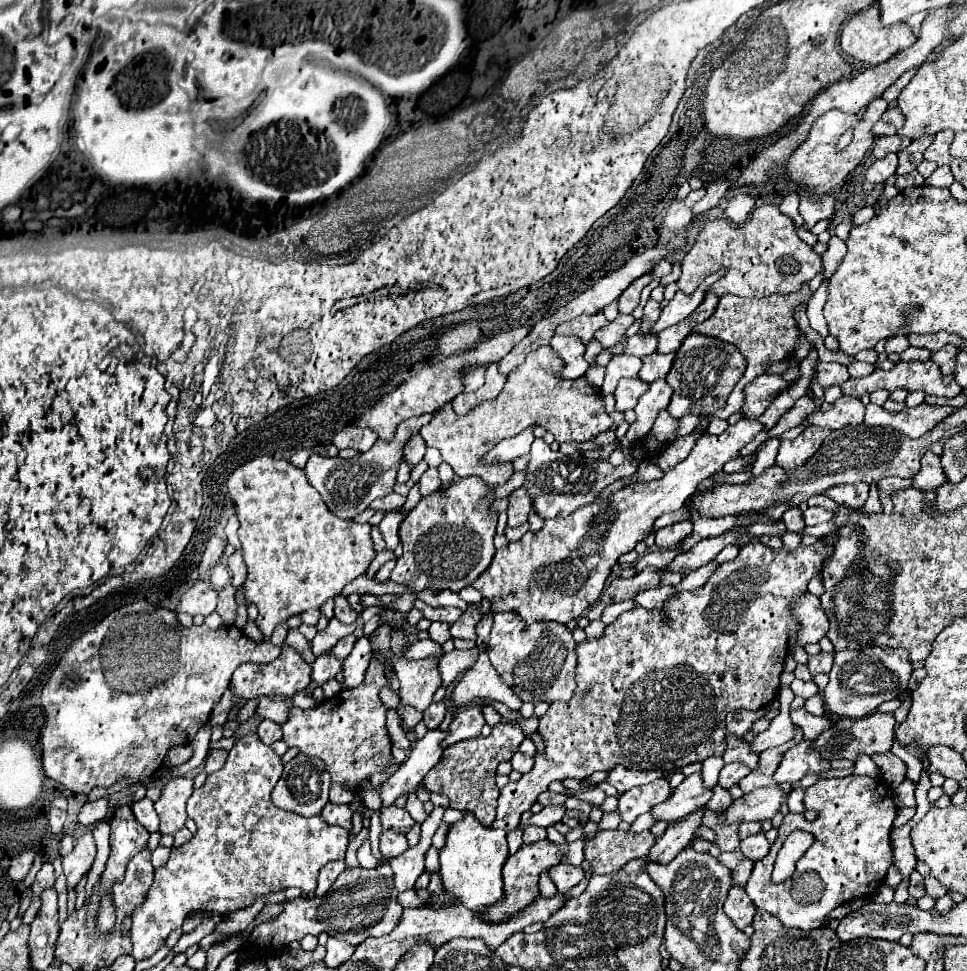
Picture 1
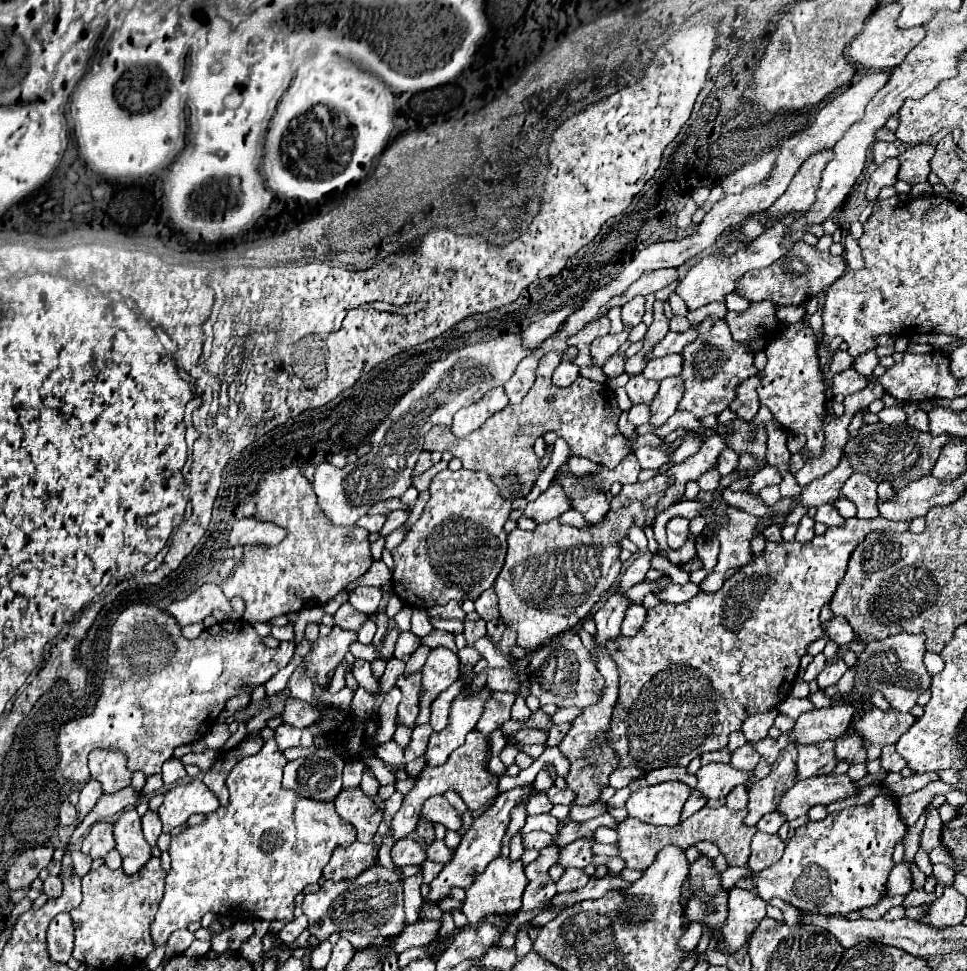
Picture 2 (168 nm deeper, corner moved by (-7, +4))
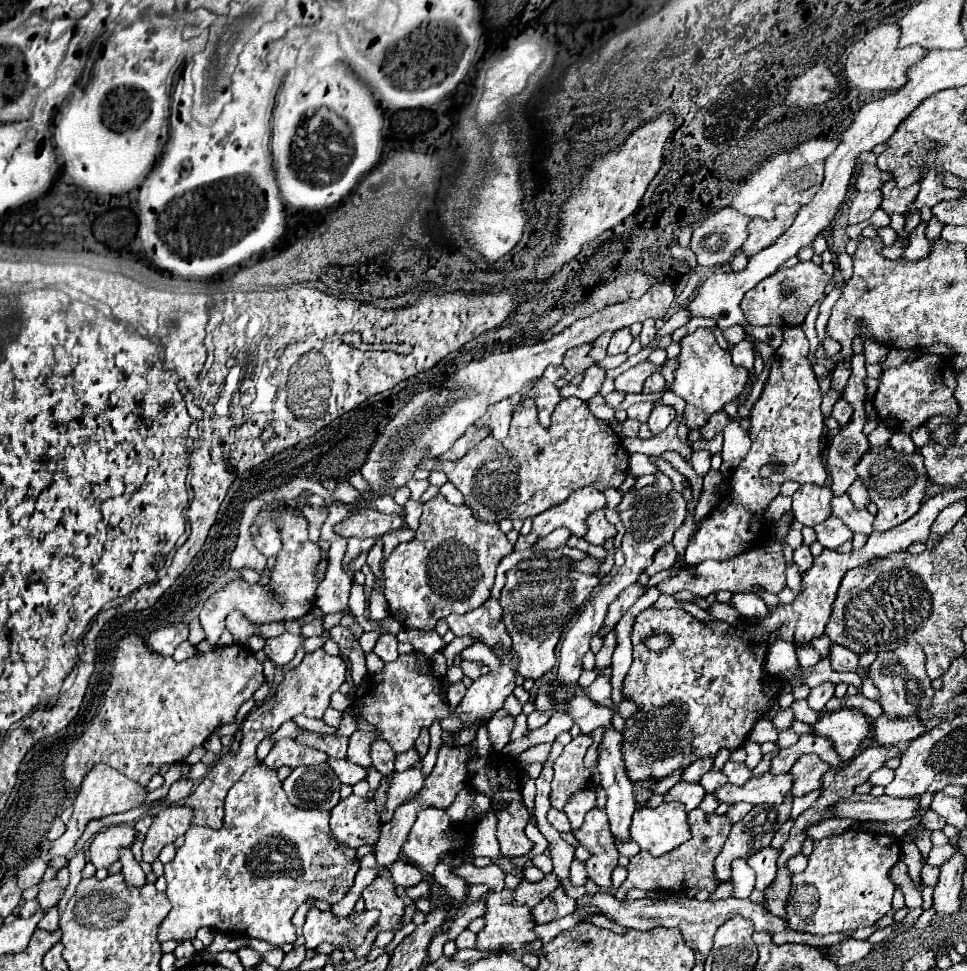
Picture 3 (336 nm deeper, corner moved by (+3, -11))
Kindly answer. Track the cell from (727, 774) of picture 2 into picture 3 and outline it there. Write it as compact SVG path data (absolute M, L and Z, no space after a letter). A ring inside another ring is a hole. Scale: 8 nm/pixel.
M766 772L760 778L750 778L746 786L734 786L724 784L718 786L712 794L718 802L734 804L734 802L750 802L750 804L780 804L784 796L792 788L792 776L790 774L772 774Z

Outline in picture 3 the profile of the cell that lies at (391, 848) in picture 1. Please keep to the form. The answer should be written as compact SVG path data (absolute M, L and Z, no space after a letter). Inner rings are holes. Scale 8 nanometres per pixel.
M396 860L396 862L390 866L390 872L392 872L394 884L396 884L396 886L404 886L404 888L414 886L414 884L418 884L418 882L424 878L422 872L420 872L414 864L410 864L410 862L406 862L406 860Z

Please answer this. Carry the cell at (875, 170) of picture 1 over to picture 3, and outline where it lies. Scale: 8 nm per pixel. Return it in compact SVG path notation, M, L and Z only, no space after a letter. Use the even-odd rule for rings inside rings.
M880 190L856 194L856 198L852 200L852 206L850 206L848 222L850 224L858 224L862 220L868 220L872 216L872 212L880 206L880 200L882 200L882 192Z

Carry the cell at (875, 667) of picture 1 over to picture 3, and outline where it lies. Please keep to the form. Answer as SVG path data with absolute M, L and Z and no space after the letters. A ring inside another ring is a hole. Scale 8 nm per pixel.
M904 644L892 652L880 652L868 668L868 678L878 688L878 704L890 718L908 718L920 710L926 710L932 700L934 688L924 672L924 652L916 644Z

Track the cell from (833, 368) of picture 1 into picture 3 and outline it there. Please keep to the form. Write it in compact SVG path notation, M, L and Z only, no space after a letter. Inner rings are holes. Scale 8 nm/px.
M838 398L834 408L832 408L832 416L840 422L840 426L844 426L850 420L850 416L852 416L852 406L844 398Z

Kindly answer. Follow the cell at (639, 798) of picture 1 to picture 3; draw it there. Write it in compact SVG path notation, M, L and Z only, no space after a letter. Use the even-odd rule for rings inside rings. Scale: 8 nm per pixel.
M662 802L658 808L636 810L630 824L630 840L652 856L680 846L688 836L686 810L680 802Z

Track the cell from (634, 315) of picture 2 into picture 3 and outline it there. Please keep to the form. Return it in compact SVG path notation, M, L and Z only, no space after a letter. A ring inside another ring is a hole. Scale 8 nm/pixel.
M620 328L612 334L612 340L608 344L608 354L620 354L620 352L626 352L628 346L632 344L632 334L630 334L630 328Z

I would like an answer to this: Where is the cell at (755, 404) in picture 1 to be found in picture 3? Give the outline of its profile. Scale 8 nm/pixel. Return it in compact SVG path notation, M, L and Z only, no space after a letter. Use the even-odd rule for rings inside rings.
M718 410L716 414L710 416L708 424L700 430L700 432L702 432L702 438L704 438L704 440L712 440L716 434L722 434L724 428L730 424L730 420L732 420L732 418L728 416L726 410Z

